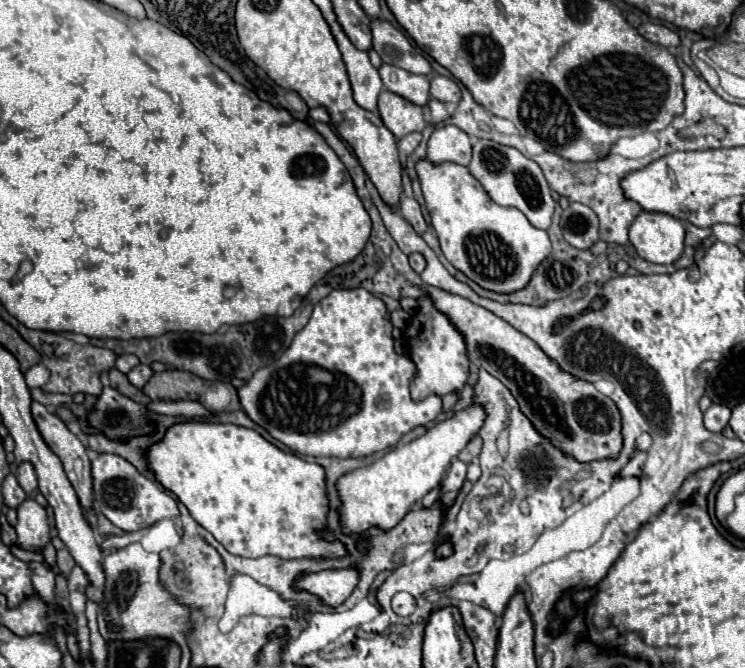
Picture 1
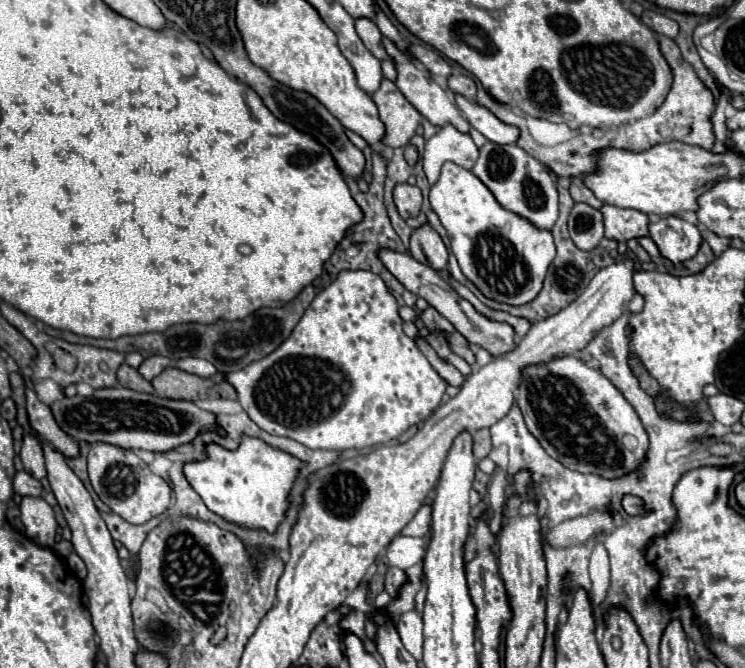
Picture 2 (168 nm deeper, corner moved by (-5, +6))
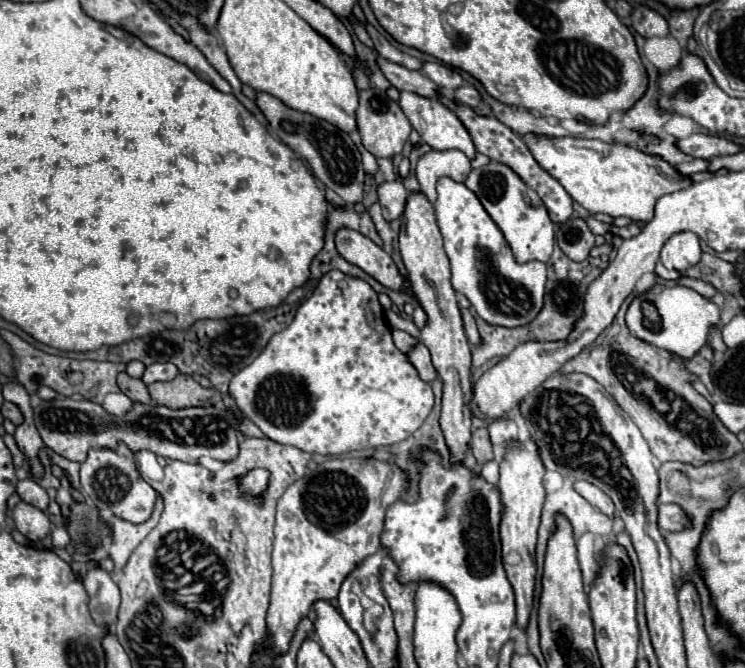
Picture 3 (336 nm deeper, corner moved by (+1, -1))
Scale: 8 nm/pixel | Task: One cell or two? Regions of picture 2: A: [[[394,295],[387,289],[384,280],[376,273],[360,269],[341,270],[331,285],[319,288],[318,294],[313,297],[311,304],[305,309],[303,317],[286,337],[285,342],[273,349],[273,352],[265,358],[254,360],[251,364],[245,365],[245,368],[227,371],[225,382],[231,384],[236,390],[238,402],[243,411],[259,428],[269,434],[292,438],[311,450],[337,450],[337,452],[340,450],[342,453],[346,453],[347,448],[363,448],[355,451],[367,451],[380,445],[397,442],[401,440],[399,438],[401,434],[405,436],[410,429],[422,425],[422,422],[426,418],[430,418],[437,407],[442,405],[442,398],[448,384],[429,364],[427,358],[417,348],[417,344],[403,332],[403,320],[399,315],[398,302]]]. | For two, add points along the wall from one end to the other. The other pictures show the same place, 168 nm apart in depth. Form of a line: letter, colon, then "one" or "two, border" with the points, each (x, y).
A: one

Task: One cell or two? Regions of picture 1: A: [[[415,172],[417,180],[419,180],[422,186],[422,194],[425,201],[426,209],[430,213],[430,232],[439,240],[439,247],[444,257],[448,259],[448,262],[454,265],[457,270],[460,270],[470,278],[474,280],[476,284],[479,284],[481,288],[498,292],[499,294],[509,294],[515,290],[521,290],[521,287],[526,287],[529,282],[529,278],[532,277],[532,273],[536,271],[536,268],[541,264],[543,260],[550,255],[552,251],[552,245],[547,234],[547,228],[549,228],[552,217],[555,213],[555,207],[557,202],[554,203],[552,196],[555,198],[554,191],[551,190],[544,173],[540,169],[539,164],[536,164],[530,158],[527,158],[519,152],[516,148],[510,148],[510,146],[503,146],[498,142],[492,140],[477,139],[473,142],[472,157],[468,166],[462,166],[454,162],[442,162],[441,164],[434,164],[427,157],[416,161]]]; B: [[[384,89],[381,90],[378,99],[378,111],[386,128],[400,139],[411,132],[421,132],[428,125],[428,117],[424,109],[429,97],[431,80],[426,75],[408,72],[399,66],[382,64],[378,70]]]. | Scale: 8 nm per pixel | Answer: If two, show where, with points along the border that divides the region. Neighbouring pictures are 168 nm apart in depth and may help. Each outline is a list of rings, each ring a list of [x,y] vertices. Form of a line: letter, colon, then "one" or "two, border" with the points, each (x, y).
A: two, border (467, 166), (471, 175), (497, 203), (517, 207), (535, 227), (546, 230)
B: two, border (384, 89), (389, 89), (423, 108)

